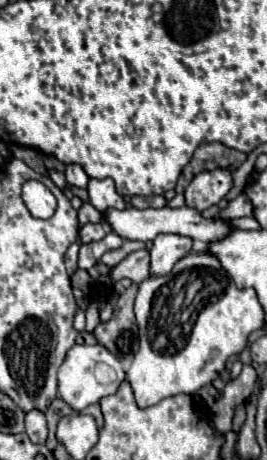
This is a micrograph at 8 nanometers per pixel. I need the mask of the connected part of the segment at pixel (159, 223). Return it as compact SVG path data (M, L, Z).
M126 208L126 210L108 210L104 214L106 222L110 224L112 232L116 232L122 238L128 240L142 240L142 242L152 242L158 234L178 234L178 236L186 236L192 238L196 242L202 244L212 244L212 240L224 240L224 236L228 236L228 232L232 232L234 228L228 224L230 220L216 216L216 218L204 218L200 212L196 212L194 208L146 208L146 210L136 210L136 208Z

